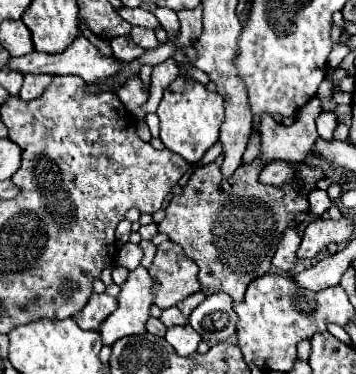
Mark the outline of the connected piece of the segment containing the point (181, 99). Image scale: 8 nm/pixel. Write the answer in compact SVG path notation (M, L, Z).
M177 76L177 80L165 88L157 116L161 120L161 142L171 152L183 156L189 164L195 164L219 138L219 126L223 122L223 96L207 90L205 84L195 82L193 78Z

